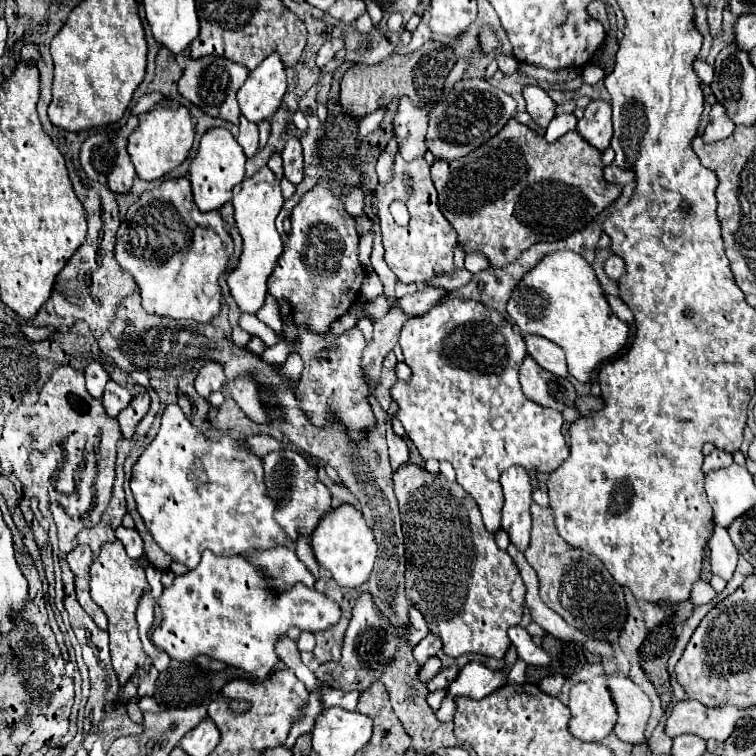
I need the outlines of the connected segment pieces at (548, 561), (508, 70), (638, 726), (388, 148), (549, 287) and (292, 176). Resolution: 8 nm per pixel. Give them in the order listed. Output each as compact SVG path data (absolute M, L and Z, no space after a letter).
M532 504L532 538L524 556L538 572L540 598L548 608L558 612L570 626L594 640L606 640L610 644L620 640L620 628L624 628L626 620L626 600L622 586L610 576L600 560L578 548L572 548L570 544L564 544L556 532L552 508Z
M500 54L498 56L498 68L504 72L504 74L514 74L516 70L518 70L518 60L514 58L514 56L510 56L510 54Z
M610 676L608 688L612 692L614 704L618 708L618 722L614 734L628 742L646 746L646 724L650 716L650 698L628 678L628 676Z
M396 136L390 138L390 142L384 146L384 152L380 154L378 162L376 162L376 174L378 174L378 182L388 182L390 174L392 174L392 162L394 162L394 154L398 152L396 148Z
M564 250L564 252L554 252L544 256L516 286L516 290L512 292L508 306L506 306L510 318L514 320L514 324L518 324L522 334L536 334L542 338L552 340L554 344L558 344L564 352L566 352L566 360L568 360L568 372L582 384L590 382L590 376L594 372L594 368L604 362L606 358L614 356L616 352L620 352L626 346L630 328L626 322L622 322L610 308L604 288L598 282L594 268L576 252L572 250Z
M292 136L284 150L282 150L282 158L284 158L284 176L292 182L292 184L300 184L304 174L302 174L302 144L300 144L300 138Z

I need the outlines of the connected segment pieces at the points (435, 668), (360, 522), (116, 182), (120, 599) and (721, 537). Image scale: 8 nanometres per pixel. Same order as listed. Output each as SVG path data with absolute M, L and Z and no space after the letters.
M432 656L432 658L420 668L420 682L426 684L426 680L432 680L432 678L440 672L440 668L442 668L440 660L438 660L436 656Z
M342 504L338 508L332 508L332 512L328 512L328 516L324 516L324 520L320 520L316 526L310 542L318 564L326 568L340 586L358 588L368 580L376 558L376 540L372 536L372 530L366 526L362 512L354 506Z
M130 116L122 130L112 132L112 134L106 134L106 132L92 134L84 140L84 144L80 148L80 164L82 164L82 168L90 180L108 186L112 192L128 192L132 188L132 180L136 176L136 170L134 170L132 160L126 152L126 142L128 142L128 136L132 134L132 130L136 128L136 122L139 120Z
M120 540L108 542L102 546L100 556L90 566L90 594L92 600L106 612L108 616L108 634L110 634L110 654L112 654L112 666L118 674L120 684L126 684L126 680L138 670L138 668L150 668L152 660L142 648L142 642L138 638L138 626L136 626L136 604L140 594L148 588L144 568L138 564L138 560L128 558L124 546Z
M722 526L714 528L714 534L708 542L710 546L710 564L712 564L712 574L730 580L738 562L738 550L732 544L728 530Z

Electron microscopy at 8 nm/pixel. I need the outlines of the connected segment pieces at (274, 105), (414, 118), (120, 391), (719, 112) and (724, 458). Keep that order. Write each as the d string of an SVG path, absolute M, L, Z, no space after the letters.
M272 52L272 56L264 58L256 70L252 70L248 74L246 84L240 88L238 92L238 102L240 102L240 110L242 114L250 120L250 122L260 122L260 120L268 120L280 106L280 100L286 92L286 72L284 72L284 64L280 60L280 56L276 56Z
M400 100L398 114L394 118L394 134L398 136L400 152L406 162L420 158L426 154L424 132L428 128L428 112L432 112L436 104L428 108L416 108L412 100Z
M112 380L106 384L102 404L104 404L104 410L108 412L108 416L116 418L116 416L122 412L122 408L128 406L130 400L132 400L130 392L124 390L120 384L116 384L116 382L112 382Z
M714 104L710 110L710 122L704 130L704 140L706 142L718 142L728 138L734 132L734 122L728 120L728 114L724 112L722 104Z
M710 454L704 458L704 472L716 470L716 468L726 468L732 464L732 454Z

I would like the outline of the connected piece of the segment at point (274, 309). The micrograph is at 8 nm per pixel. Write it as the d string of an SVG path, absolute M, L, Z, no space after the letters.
M268 294L268 300L264 300L264 308L260 308L258 318L260 318L264 324L268 324L272 330L282 332L282 312L280 312L278 300L276 300L274 296Z

